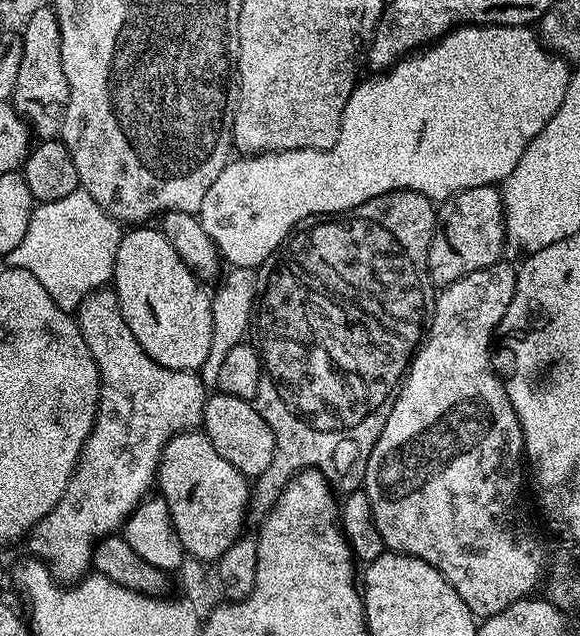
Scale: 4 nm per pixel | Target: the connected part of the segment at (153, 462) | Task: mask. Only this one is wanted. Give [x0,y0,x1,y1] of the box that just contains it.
[27,287,207,582]

